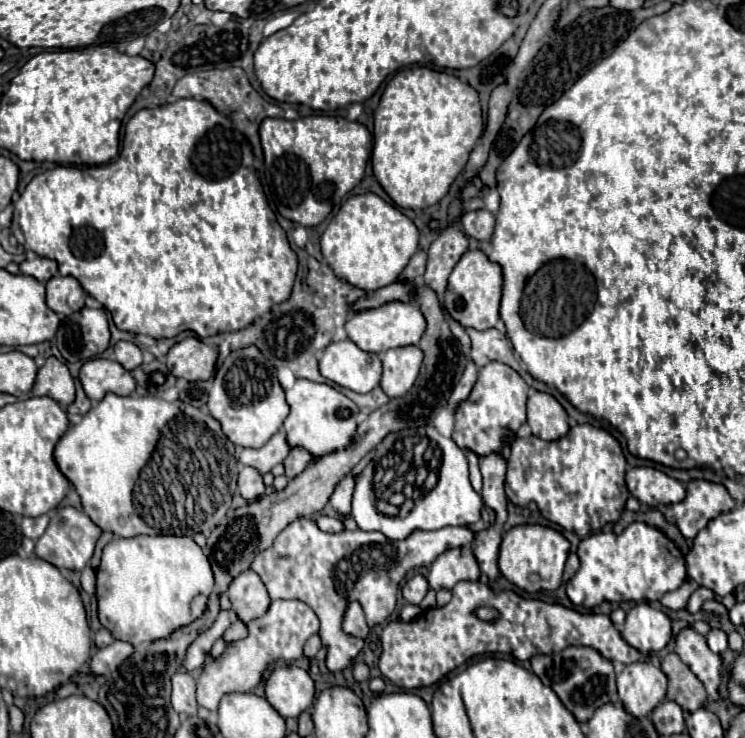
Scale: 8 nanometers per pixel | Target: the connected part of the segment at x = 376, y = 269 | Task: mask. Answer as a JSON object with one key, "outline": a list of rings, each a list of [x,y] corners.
{"outline":[[[362,193],[362,195],[350,197],[340,207],[340,211],[332,217],[330,225],[326,227],[326,231],[320,237],[320,247],[322,247],[324,259],[328,261],[328,265],[332,265],[332,269],[338,277],[346,279],[348,283],[352,283],[356,287],[362,287],[364,291],[376,291],[380,287],[394,283],[400,277],[400,273],[408,265],[410,257],[418,249],[418,229],[412,223],[412,219],[408,219],[398,207],[386,203],[376,193]]]}

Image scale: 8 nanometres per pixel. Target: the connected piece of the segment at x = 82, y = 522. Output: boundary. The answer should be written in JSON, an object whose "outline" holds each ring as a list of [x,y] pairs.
{"outline":[[[60,507],[50,513],[50,523],[48,523],[44,535],[36,541],[34,553],[40,559],[44,559],[56,567],[80,571],[82,563],[86,565],[90,561],[90,557],[94,555],[94,547],[96,547],[100,533],[102,533],[102,529],[84,511],[78,511],[74,507]]]}

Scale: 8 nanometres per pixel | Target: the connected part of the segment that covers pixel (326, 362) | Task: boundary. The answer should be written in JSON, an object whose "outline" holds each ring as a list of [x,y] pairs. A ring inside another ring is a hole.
{"outline":[[[350,339],[330,343],[320,357],[320,373],[340,387],[368,393],[380,383],[382,363],[376,353],[362,351]]]}

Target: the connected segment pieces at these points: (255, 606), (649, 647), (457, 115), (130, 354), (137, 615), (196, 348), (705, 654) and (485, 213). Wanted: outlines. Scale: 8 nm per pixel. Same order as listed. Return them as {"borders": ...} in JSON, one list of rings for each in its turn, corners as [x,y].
{"borders":[[[[244,571],[230,583],[228,597],[232,603],[232,611],[244,623],[256,619],[258,615],[264,615],[266,607],[270,605],[270,597],[264,583],[252,571]]],[[[646,601],[634,605],[626,613],[626,623],[622,629],[622,637],[628,645],[642,653],[662,651],[672,639],[672,627],[666,613],[650,607]]],[[[424,65],[402,69],[388,81],[374,111],[374,175],[398,207],[424,209],[434,205],[466,167],[482,131],[480,99],[472,85]]],[[[118,341],[114,345],[114,357],[118,363],[122,363],[122,367],[126,367],[128,371],[132,371],[134,367],[142,365],[142,351],[136,343],[132,341]]],[[[136,535],[136,537],[130,537],[130,539],[124,539],[124,537],[114,537],[106,547],[104,547],[104,553],[102,553],[102,563],[96,571],[96,595],[98,595],[98,617],[100,617],[100,623],[112,631],[112,635],[116,639],[122,639],[122,641],[128,641],[132,643],[134,647],[138,643],[144,643],[144,641],[154,641],[154,639],[162,639],[162,635],[170,635],[170,631],[174,631],[174,627],[182,627],[186,623],[190,623],[194,617],[192,617],[192,599],[196,595],[210,595],[214,587],[214,575],[212,575],[212,569],[210,569],[210,563],[208,563],[208,557],[202,553],[202,549],[194,543],[192,537],[184,537],[184,535],[156,535],[156,537],[150,537],[150,535]]],[[[186,337],[180,343],[172,345],[166,363],[174,377],[182,377],[186,381],[202,381],[210,379],[216,369],[218,351],[196,337]]],[[[684,627],[676,635],[674,653],[690,667],[690,671],[702,681],[708,703],[718,701],[720,679],[722,679],[722,657],[708,649],[706,637],[700,635],[694,627]]],[[[476,209],[466,211],[462,215],[462,227],[468,237],[474,237],[478,241],[486,241],[494,233],[494,215],[488,209]]]]}

